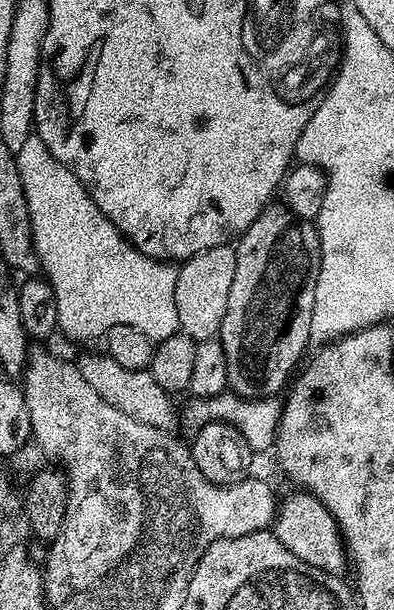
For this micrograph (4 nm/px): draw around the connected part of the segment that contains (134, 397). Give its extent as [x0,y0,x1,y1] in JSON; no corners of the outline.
[78,353,177,431]

